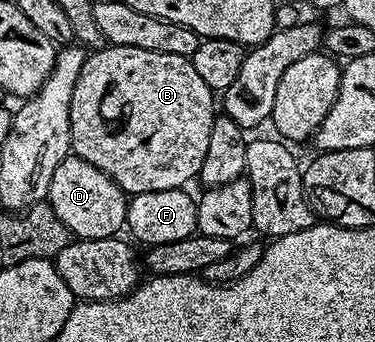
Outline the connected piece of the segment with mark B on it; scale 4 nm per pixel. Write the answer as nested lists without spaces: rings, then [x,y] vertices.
[[[105,45],[93,50],[85,58],[82,73],[78,73],[78,81],[74,85],[74,97],[70,97],[70,137],[72,138],[71,154],[77,155],[82,161],[90,161],[102,173],[110,176],[117,185],[129,196],[138,193],[150,193],[162,189],[183,188],[184,183],[195,180],[202,169],[202,161],[206,157],[206,145],[210,142],[210,129],[218,114],[218,103],[214,100],[214,92],[202,81],[202,77],[194,69],[191,58],[187,55],[174,53],[150,53],[150,49],[134,49],[133,47],[114,47]]]

